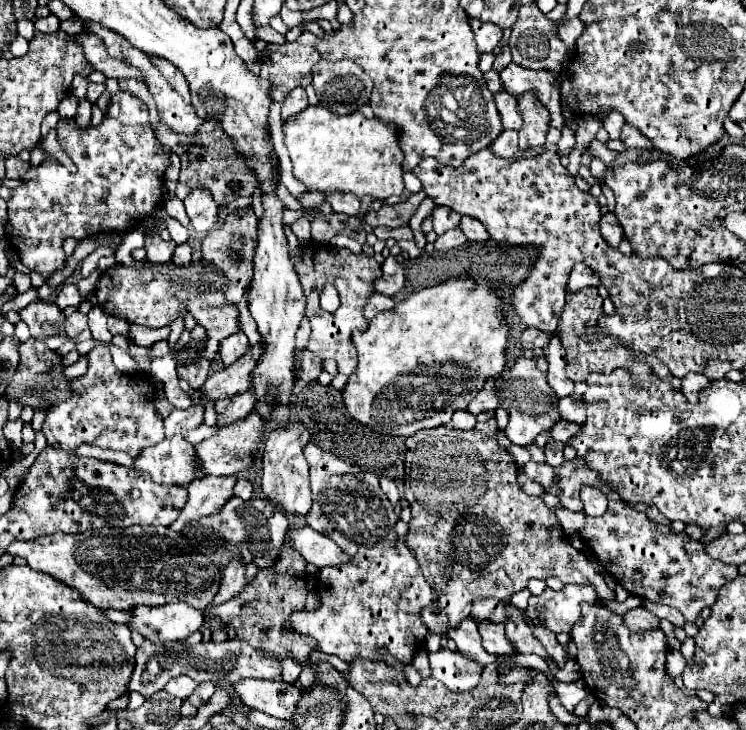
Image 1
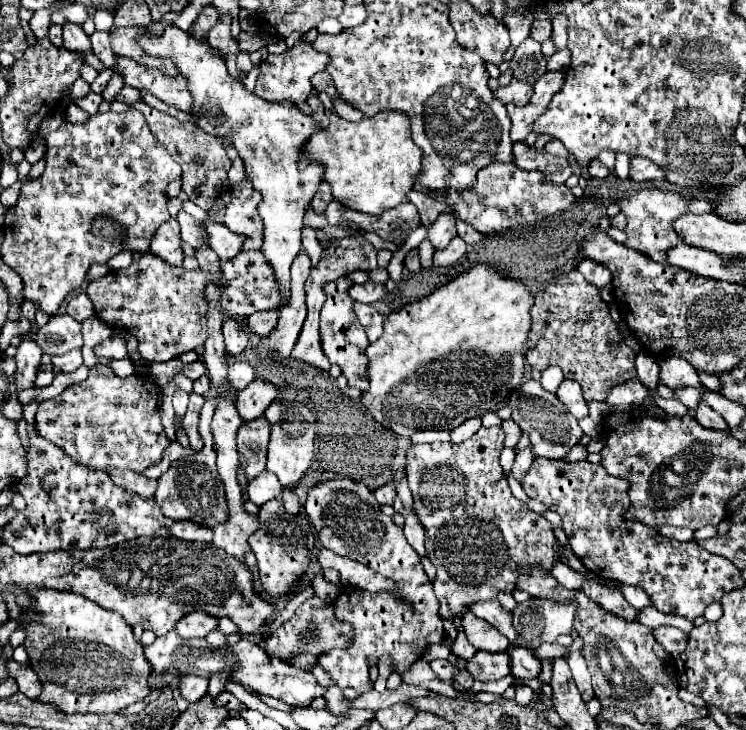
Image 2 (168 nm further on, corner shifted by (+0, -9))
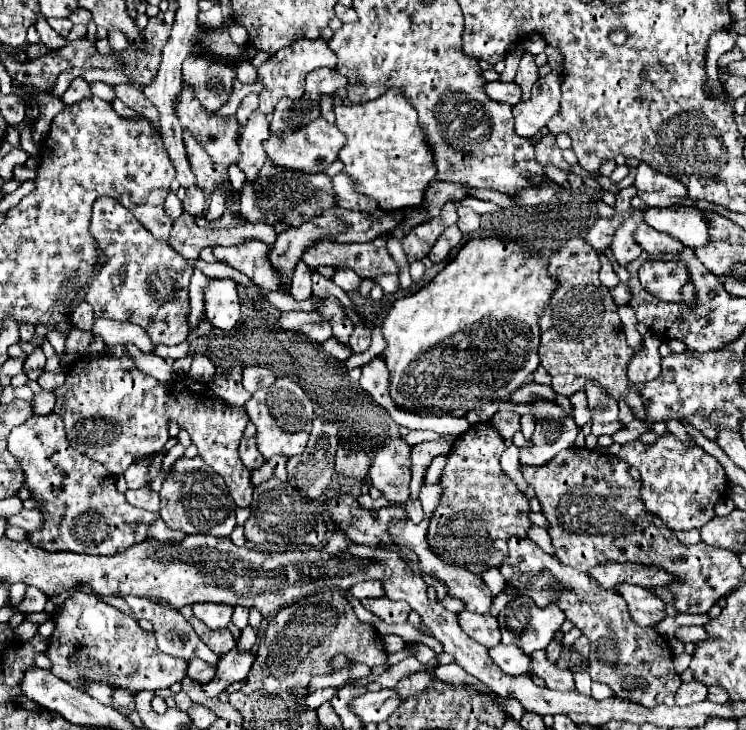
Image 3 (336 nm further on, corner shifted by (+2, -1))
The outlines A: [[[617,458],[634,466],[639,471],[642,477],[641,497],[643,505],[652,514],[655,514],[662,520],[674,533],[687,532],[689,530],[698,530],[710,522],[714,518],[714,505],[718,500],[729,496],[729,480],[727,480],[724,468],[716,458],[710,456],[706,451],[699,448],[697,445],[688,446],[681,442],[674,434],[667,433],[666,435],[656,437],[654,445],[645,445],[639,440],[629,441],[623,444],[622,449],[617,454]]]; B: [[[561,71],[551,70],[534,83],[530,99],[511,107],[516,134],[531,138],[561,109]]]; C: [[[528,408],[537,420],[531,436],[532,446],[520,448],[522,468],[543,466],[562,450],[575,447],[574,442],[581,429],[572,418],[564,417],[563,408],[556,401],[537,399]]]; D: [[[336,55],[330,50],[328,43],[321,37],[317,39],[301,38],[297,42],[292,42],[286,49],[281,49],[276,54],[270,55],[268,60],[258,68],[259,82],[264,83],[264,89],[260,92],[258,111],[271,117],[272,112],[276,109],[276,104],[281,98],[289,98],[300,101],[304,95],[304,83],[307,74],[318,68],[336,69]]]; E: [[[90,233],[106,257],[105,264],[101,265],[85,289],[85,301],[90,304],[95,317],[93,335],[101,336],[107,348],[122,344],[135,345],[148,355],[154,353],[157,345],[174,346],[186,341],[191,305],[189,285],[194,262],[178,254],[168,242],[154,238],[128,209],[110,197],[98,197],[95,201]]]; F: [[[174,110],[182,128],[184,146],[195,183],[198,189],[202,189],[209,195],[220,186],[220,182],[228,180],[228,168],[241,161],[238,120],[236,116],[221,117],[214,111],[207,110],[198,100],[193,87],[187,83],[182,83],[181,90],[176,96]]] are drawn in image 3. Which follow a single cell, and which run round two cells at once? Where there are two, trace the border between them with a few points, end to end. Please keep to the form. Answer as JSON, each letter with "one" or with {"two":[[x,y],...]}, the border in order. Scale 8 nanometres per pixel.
{"A":"one","B":"one","C":"one","D":"one","E":{"two":[[95,318],[105,317],[139,325],[157,344]]},"F":"one"}

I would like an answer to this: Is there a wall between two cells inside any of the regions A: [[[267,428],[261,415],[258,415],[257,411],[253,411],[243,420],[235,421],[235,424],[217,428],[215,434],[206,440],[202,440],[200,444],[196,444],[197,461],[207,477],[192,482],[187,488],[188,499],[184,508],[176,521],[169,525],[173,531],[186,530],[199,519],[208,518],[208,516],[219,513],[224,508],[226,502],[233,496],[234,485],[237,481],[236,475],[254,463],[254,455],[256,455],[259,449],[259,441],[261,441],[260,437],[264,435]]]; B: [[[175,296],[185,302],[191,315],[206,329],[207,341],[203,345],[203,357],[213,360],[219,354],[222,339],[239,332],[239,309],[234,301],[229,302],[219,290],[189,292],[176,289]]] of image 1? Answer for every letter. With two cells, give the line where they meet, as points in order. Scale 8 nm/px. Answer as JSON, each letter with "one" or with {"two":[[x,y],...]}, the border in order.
{"A":{"two":[[207,476],[229,474],[235,476]]},"B":"one"}

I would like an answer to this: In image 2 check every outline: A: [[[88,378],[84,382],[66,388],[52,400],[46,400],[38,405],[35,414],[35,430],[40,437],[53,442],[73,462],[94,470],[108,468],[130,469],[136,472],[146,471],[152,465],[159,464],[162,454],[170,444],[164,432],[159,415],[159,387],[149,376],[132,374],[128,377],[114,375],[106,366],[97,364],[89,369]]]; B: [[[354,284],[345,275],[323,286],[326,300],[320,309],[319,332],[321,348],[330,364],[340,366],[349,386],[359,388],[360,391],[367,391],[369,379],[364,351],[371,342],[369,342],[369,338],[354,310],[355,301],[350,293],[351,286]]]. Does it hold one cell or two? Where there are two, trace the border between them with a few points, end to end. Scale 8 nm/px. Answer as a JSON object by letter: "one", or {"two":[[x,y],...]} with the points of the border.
{"A":"one","B":"one"}

